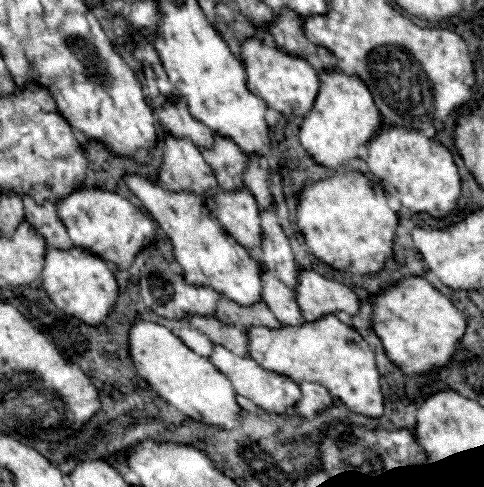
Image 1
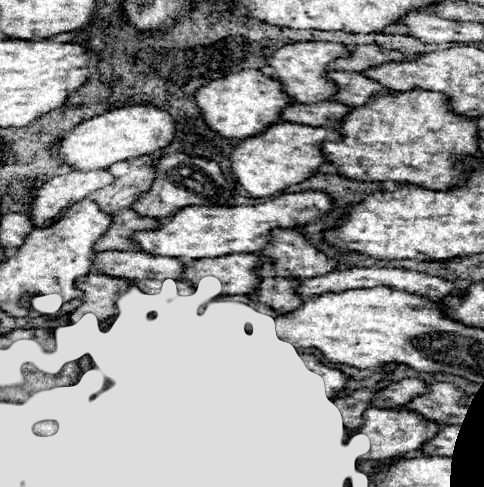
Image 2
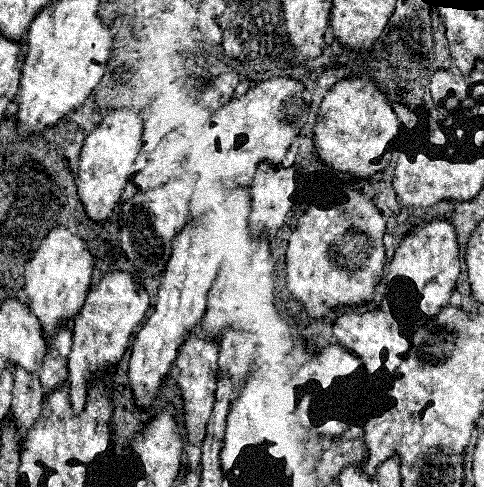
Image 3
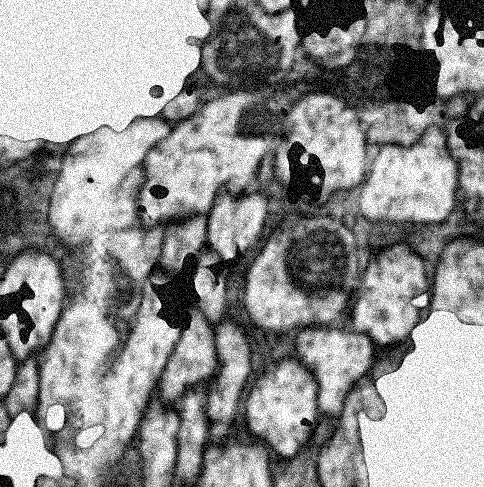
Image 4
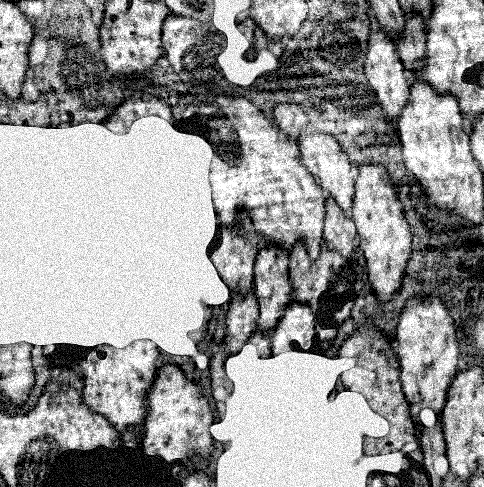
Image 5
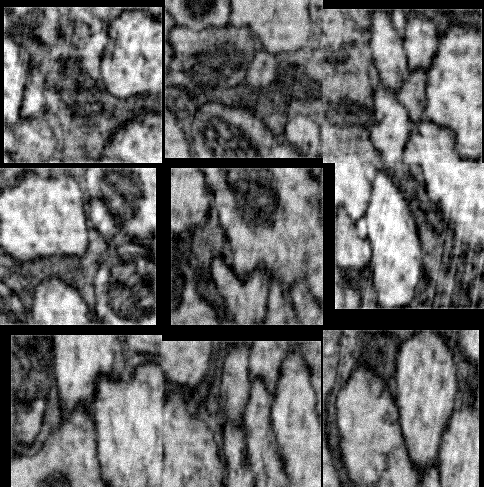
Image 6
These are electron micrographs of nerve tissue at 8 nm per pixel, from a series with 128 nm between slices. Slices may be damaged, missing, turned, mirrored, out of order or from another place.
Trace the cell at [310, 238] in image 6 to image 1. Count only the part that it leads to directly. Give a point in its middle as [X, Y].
[325, 349]

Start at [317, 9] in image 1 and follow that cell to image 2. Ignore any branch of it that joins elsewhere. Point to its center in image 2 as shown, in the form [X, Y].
[386, 433]

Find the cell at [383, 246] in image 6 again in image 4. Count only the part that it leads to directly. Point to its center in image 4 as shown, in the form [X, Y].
[79, 193]

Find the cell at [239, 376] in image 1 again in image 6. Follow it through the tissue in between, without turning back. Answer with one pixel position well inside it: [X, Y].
[346, 185]

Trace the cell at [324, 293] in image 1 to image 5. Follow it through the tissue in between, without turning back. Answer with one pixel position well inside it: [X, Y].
[233, 252]

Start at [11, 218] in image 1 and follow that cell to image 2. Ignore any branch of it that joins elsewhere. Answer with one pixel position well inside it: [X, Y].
[354, 89]

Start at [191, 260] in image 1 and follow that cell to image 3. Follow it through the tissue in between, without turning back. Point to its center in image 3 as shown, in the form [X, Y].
[180, 304]

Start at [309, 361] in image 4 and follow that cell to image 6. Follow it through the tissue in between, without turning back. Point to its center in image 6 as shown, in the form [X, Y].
[135, 440]

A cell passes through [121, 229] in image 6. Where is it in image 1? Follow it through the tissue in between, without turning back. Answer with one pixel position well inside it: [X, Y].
[418, 327]

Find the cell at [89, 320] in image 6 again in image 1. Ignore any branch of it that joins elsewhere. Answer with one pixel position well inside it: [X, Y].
[421, 173]

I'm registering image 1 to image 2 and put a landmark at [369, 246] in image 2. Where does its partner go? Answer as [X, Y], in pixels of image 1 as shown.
[116, 79]

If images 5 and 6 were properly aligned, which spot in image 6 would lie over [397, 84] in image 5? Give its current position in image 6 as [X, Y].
[394, 92]

